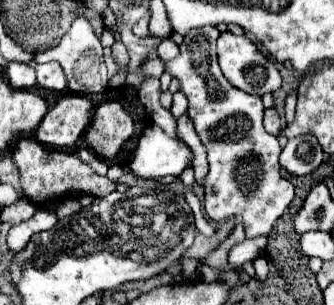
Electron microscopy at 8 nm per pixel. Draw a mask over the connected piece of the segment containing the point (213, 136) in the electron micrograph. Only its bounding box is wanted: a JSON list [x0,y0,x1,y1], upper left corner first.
[164,26,294,238]

